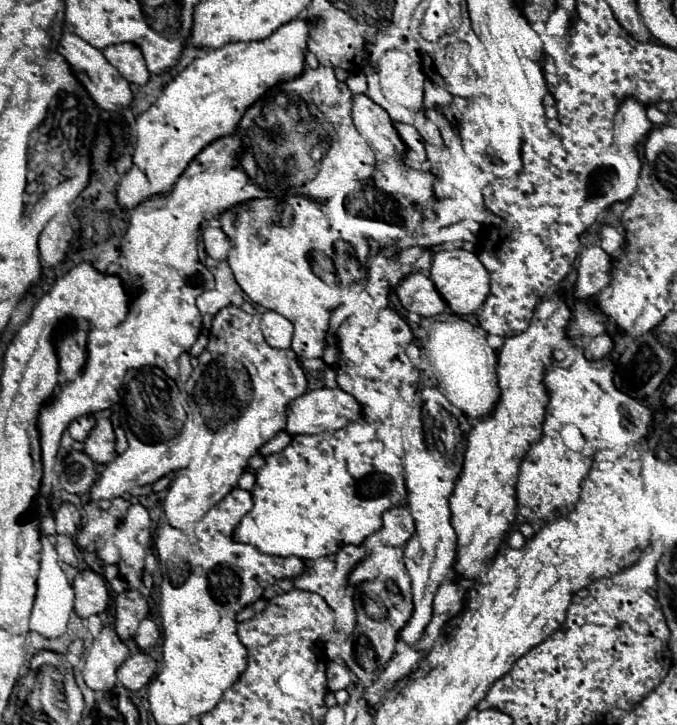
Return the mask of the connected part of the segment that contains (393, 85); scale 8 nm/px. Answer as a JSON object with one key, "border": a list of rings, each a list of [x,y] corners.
{"border":[[[391,48],[377,66],[379,82],[385,98],[393,104],[420,111],[423,107],[424,83],[427,80],[421,66],[415,66],[409,54]]]}

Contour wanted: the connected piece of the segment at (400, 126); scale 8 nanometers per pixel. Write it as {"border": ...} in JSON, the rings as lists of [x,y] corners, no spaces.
{"border":[[[395,122],[395,130],[399,134],[399,138],[403,140],[403,146],[407,148],[407,154],[417,160],[417,162],[425,162],[425,144],[421,140],[421,136],[417,134],[417,130],[411,124],[403,124],[403,122]]]}

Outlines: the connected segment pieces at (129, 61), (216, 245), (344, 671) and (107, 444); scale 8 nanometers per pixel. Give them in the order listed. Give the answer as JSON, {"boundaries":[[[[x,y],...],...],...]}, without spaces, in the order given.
{"boundaries":[[[[111,44],[103,50],[103,56],[111,66],[115,66],[127,82],[145,84],[149,72],[145,68],[141,50],[135,44]]],[[[203,228],[203,246],[205,252],[215,260],[223,260],[231,248],[227,236],[219,228]]],[[[329,662],[327,664],[327,687],[331,692],[343,690],[352,685],[353,674],[343,664]]],[[[97,420],[97,426],[89,432],[85,444],[83,444],[83,452],[97,464],[107,464],[115,458],[115,436],[113,436],[113,428],[109,420]]]]}

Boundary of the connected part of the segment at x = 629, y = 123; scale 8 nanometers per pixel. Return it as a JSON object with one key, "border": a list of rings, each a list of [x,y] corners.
{"border":[[[625,96],[619,102],[619,108],[615,112],[615,136],[621,144],[635,144],[639,138],[643,138],[651,130],[651,120],[647,118],[647,106],[641,100],[635,100],[635,96]]]}

